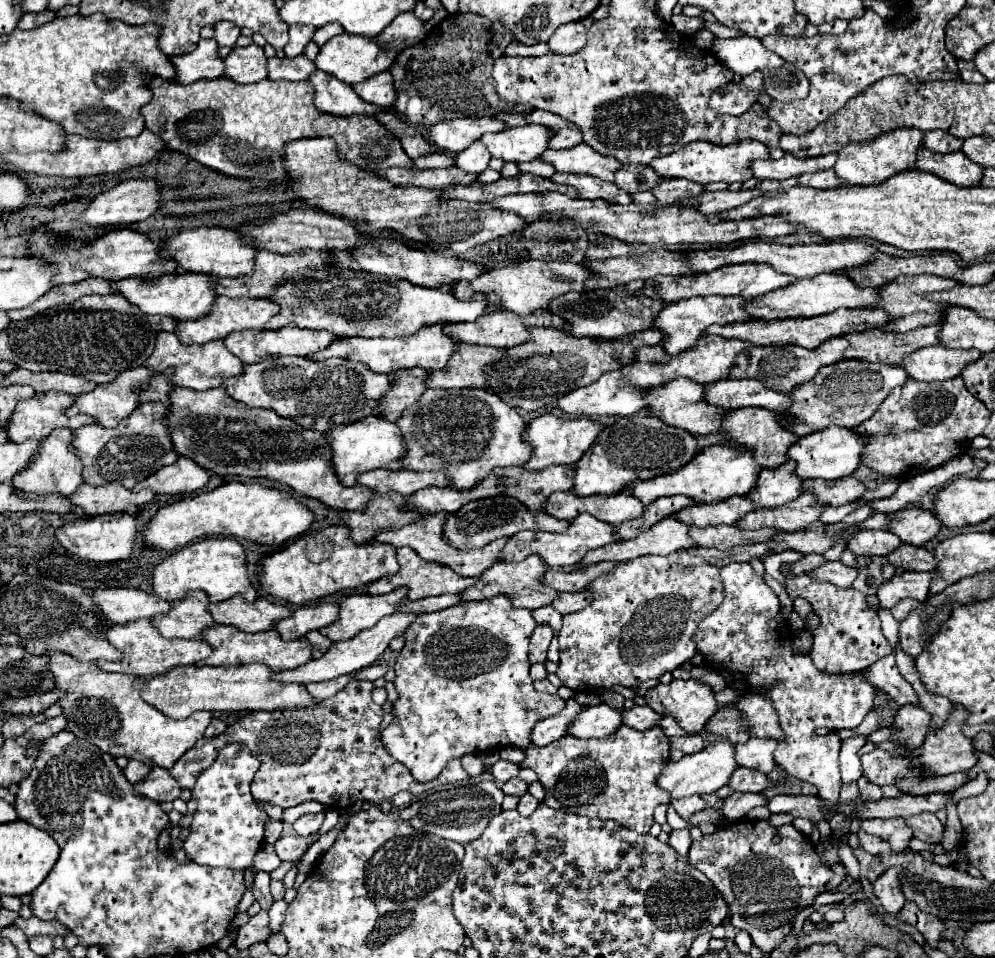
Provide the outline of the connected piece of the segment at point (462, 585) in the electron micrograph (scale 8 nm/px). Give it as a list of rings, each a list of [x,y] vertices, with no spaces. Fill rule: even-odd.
[[[398,548],[398,562],[400,562],[400,572],[388,578],[380,578],[378,582],[372,582],[366,590],[372,596],[384,596],[388,592],[392,592],[394,588],[406,586],[408,588],[408,598],[410,600],[422,600],[428,596],[438,596],[438,594],[450,594],[450,592],[462,592],[466,588],[470,588],[472,584],[478,582],[478,578],[464,578],[458,576],[452,568],[442,566],[442,564],[432,564],[422,560],[412,548]]]

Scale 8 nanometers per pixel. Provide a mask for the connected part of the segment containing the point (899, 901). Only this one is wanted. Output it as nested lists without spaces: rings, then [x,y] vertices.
[[[888,868],[876,882],[874,882],[874,892],[878,896],[878,900],[882,902],[884,910],[890,914],[898,914],[900,908],[904,906],[906,898],[902,892],[902,884],[900,884],[900,868]]]

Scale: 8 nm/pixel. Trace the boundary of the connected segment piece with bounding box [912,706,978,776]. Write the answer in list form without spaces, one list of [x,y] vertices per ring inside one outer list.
[[[954,706],[946,722],[928,734],[928,740],[922,744],[922,752],[912,756],[912,760],[920,760],[928,772],[936,772],[938,776],[968,772],[974,768],[978,762],[974,740],[966,738],[962,732],[966,718],[968,712],[962,706]]]

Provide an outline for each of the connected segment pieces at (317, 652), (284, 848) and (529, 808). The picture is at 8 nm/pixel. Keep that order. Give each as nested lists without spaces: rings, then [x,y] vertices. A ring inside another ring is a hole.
[[[316,630],[316,632],[310,632],[306,638],[310,640],[310,644],[312,644],[312,648],[314,648],[314,652],[312,652],[314,658],[324,656],[324,654],[328,652],[328,648],[332,646],[332,640],[328,640],[326,636],[322,636],[318,630]]]
[[[282,836],[274,848],[276,854],[280,856],[280,860],[294,860],[298,862],[302,858],[302,854],[308,850],[308,846],[316,840],[316,836],[310,838],[302,838],[302,836]]]
[[[524,794],[522,798],[520,798],[520,802],[518,802],[518,812],[522,814],[522,816],[528,816],[528,814],[532,814],[536,808],[538,808],[538,800],[532,796],[532,794]]]

